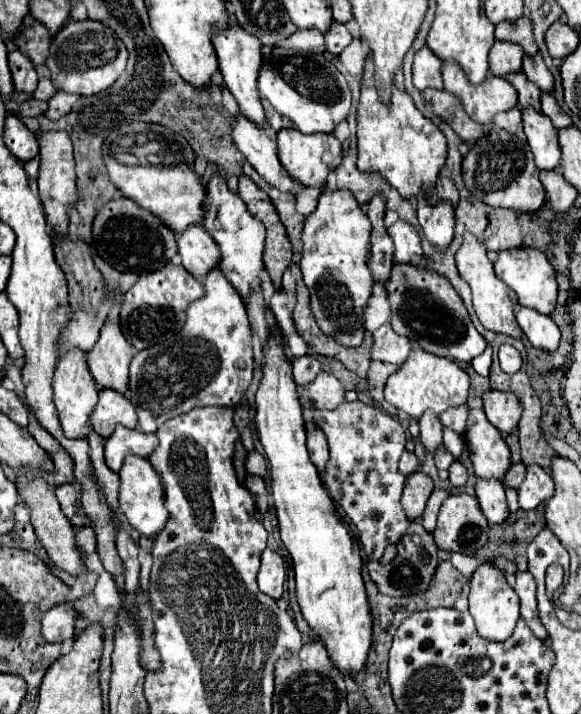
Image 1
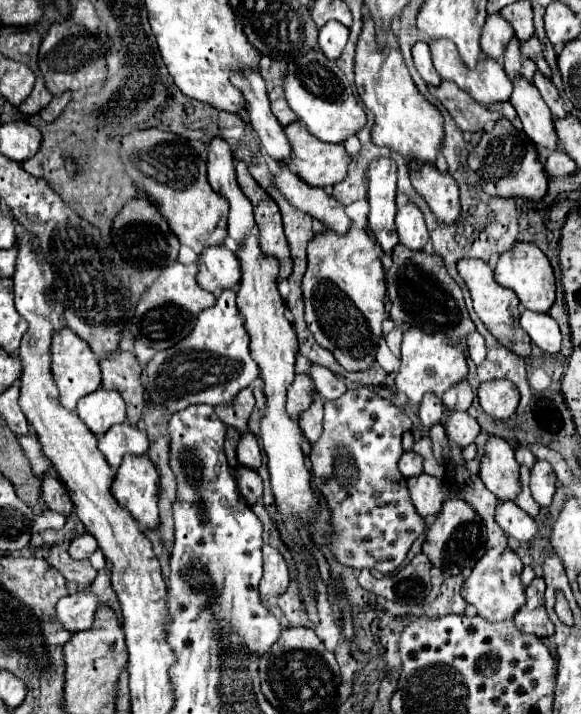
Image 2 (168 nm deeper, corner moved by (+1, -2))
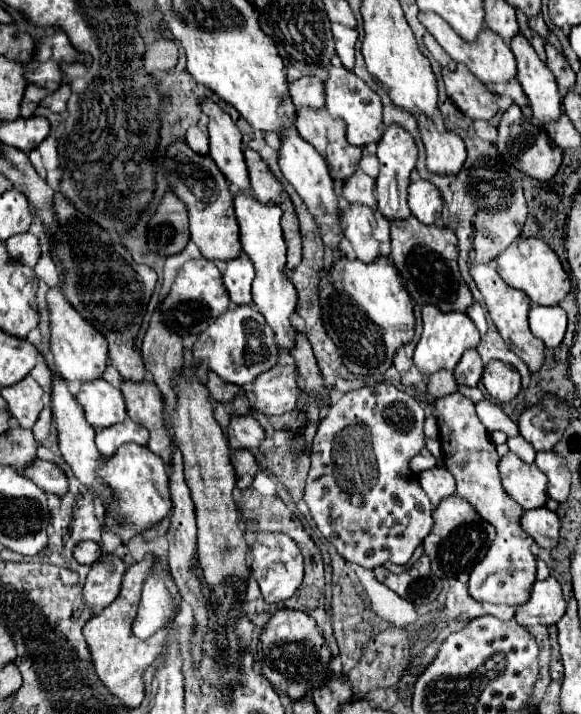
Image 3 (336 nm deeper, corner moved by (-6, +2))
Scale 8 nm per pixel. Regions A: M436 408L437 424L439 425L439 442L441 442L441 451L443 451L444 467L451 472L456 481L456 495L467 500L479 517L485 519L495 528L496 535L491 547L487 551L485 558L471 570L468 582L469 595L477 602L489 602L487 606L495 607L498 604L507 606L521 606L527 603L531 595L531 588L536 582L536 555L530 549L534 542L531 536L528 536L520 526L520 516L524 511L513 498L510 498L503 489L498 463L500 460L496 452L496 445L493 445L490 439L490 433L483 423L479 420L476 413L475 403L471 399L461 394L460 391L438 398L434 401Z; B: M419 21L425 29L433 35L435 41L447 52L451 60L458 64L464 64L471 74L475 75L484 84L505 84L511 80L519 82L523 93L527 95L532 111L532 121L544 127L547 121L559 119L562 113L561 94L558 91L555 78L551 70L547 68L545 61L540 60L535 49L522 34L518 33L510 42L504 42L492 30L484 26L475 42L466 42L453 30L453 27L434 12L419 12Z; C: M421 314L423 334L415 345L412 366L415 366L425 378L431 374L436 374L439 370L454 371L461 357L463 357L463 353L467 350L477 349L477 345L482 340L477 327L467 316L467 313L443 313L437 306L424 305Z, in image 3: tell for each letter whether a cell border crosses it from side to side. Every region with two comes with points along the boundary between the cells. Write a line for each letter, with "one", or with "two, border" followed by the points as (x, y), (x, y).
A: one
B: two, border (508, 43), (507, 45), (515, 59), (517, 78)
C: one

